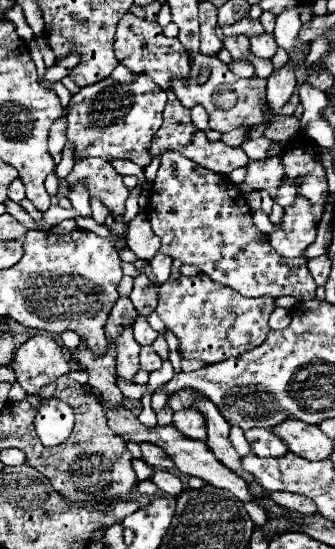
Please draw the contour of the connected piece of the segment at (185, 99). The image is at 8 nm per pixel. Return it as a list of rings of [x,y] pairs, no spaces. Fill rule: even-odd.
[[[194,54],[192,56],[192,64],[190,64],[190,74],[188,76],[182,76],[182,78],[172,78],[172,90],[174,94],[178,96],[178,100],[182,102],[184,108],[192,108],[196,104],[204,106],[208,116],[210,116],[210,128],[224,134],[224,132],[230,132],[238,126],[256,126],[262,122],[262,116],[264,112],[268,116],[272,116],[272,110],[266,108],[264,104],[268,102],[266,100],[266,80],[258,78],[258,76],[252,76],[252,78],[240,78],[236,74],[230,72],[230,68],[216,56],[204,56],[204,54]],[[200,68],[210,68],[212,74],[210,74],[210,80],[206,84],[198,84],[196,82],[196,76],[198,76],[198,70]]]

